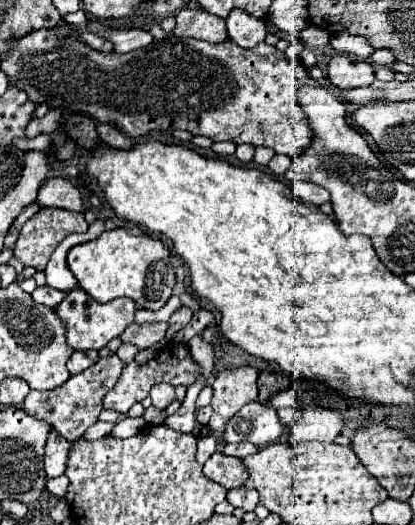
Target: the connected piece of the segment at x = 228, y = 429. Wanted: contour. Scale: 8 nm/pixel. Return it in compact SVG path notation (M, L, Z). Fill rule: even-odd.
M251 402L227 422L221 436L225 442L251 442L257 446L265 446L269 442L275 442L281 432L283 426L279 424L277 412Z

